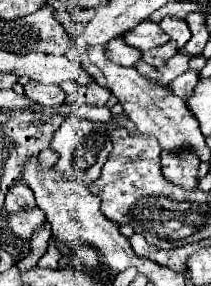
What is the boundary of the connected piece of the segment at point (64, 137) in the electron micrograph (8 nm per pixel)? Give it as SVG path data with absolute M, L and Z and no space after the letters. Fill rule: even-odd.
M71 116L55 132L51 150L59 154L59 160L53 166L55 172L61 172L65 178L85 180L85 184L89 184L101 176L101 168L107 162L107 156L111 152L111 140L101 124L95 124L95 122L79 118L79 116Z

